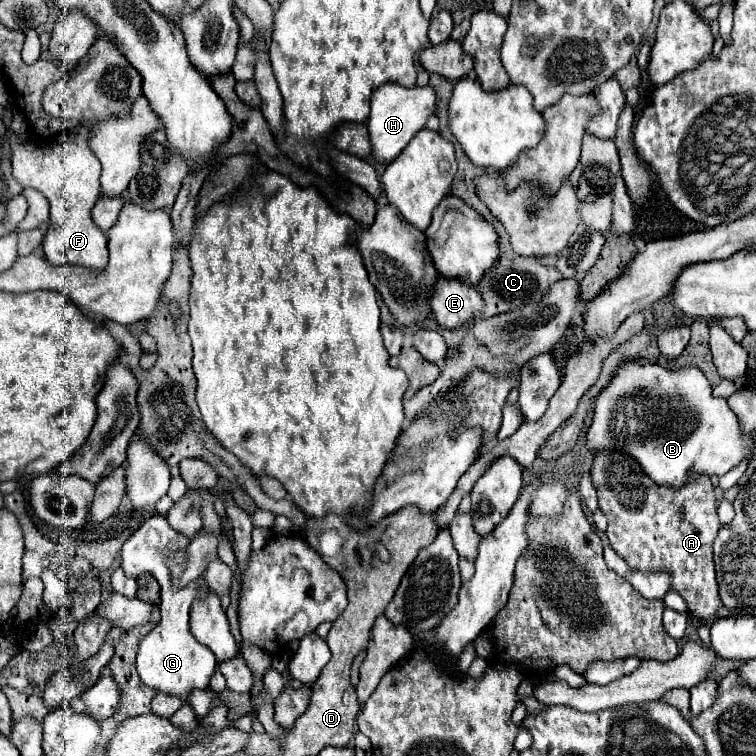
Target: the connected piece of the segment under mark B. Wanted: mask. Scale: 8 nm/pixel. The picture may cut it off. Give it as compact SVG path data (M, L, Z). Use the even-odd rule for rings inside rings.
M626 360L616 368L612 380L596 398L594 420L586 442L590 452L626 452L658 486L670 486L674 490L686 486L690 476L724 476L748 456L736 414L724 398L712 396L712 386L698 368L668 370L648 360ZM632 394L644 394L644 398L636 404L628 398ZM632 404L636 404L636 416L640 412L652 412L656 416L656 424L644 436L636 432Z

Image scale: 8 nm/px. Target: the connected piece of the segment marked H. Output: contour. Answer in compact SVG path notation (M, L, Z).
M384 84L372 94L370 102L370 122L368 122L368 132L370 132L370 158L378 164L390 164L414 138L418 130L424 128L428 116L434 114L436 106L436 94L430 86L424 88L404 88L396 84Z

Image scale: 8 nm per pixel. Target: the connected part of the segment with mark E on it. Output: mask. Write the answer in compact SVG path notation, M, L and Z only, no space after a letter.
M438 278L434 286L428 306L442 328L458 328L480 312L482 298L474 286L458 278Z

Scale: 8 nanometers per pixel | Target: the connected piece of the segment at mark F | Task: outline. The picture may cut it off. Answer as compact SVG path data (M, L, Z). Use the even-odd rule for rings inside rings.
M78 126L57 136L56 142L52 144L36 144L36 142L26 142L26 146L18 144L13 130L9 131L8 140L12 146L12 176L18 184L24 188L34 188L42 192L48 202L50 202L50 220L52 226L48 228L44 236L44 254L54 266L82 266L88 270L104 270L108 264L108 248L106 248L106 236L96 228L92 222L92 208L96 200L100 198L100 162L98 158L90 152L86 138L88 138L88 126Z

